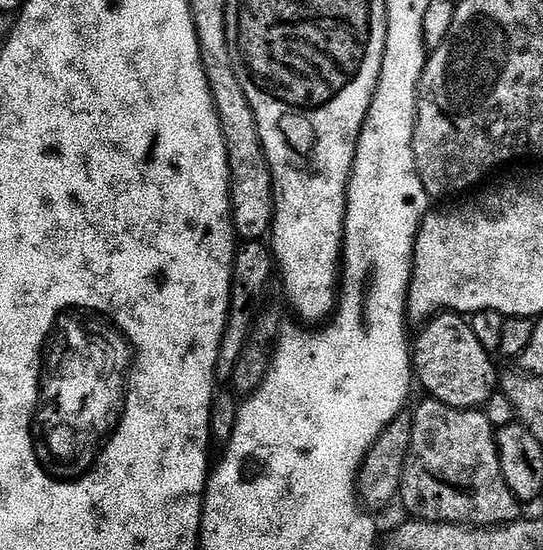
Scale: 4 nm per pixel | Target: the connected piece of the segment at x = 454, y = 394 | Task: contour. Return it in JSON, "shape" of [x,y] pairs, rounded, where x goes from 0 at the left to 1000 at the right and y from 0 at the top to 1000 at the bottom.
{"shape":[[[810,569],[777,596],[772,618],[761,624],[761,682],[775,702],[786,709],[792,724],[812,729],[829,740],[847,744],[882,744],[904,727],[915,711],[915,682],[912,689],[912,660],[906,640],[895,638],[878,620],[866,585],[845,569]]]}

